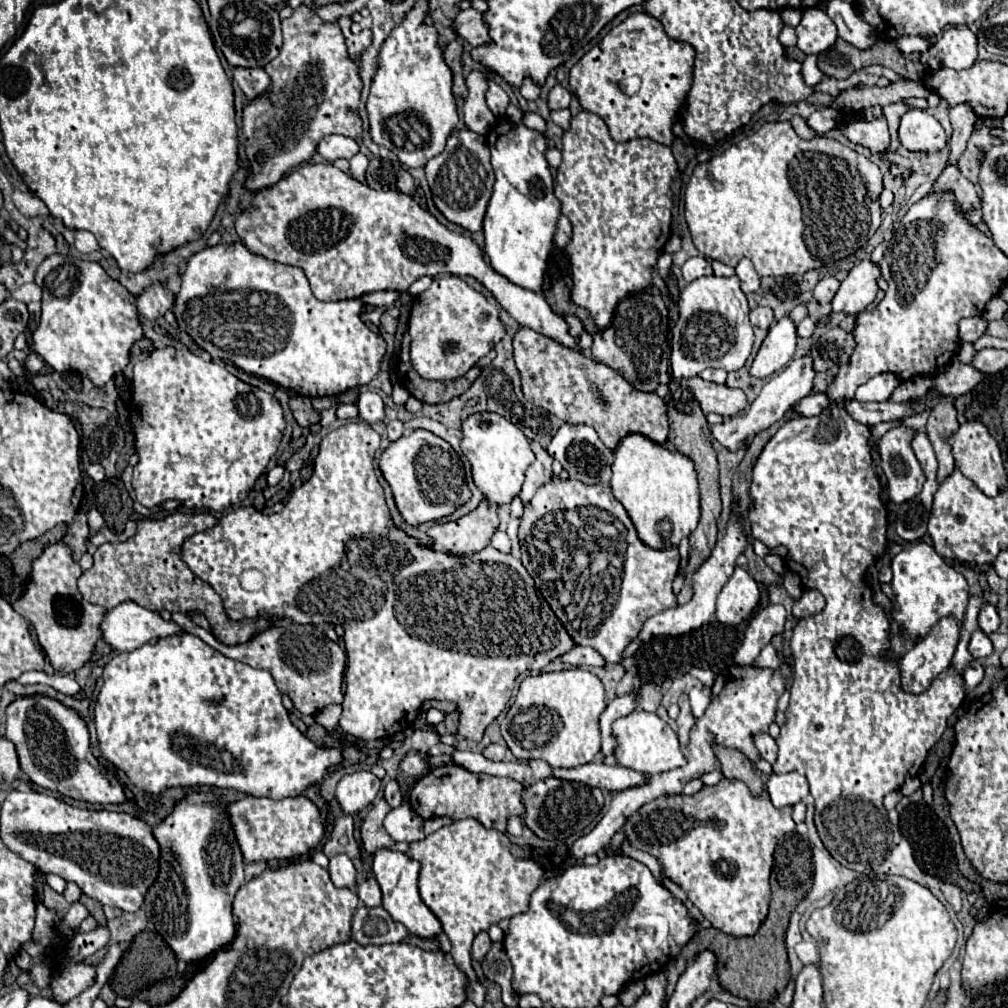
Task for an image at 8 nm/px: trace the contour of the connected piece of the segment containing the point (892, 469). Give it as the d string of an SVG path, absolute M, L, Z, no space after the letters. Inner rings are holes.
M905 425L889 429L879 441L881 467L887 477L887 491L893 503L903 503L919 495L925 479L923 469L911 449L915 429Z

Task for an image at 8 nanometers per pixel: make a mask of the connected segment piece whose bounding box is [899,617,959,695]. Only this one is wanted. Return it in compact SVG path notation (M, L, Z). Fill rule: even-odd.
M953 617L941 619L933 629L931 635L927 635L927 639L923 639L923 643L915 643L911 647L909 653L905 653L899 659L899 673L901 673L901 687L907 693L923 693L933 679L945 671L951 663L951 655L955 653L955 639L959 639L959 623L955 623Z

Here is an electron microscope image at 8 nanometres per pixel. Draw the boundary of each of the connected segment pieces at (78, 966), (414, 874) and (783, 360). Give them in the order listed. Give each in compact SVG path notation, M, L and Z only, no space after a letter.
M83 961L61 967L51 979L51 997L61 1005L69 1003L73 997L95 983L95 969L97 965L89 965Z
M379 849L373 857L373 873L381 885L381 891L383 891L383 909L391 915L391 919L403 923L409 929L409 933L423 937L423 939L437 937L443 931L441 921L435 917L435 913L419 897L419 889L417 889L419 863L415 859L407 857L405 853L399 853L399 851Z
M789 315L781 317L767 333L761 343L761 349L751 365L751 375L765 379L775 371L783 369L795 353L797 345L797 327Z

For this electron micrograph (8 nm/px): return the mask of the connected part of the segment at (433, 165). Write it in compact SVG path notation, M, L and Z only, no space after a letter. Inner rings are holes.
M469 129L455 131L445 145L445 151L429 159L425 165L427 183L435 201L435 207L447 217L447 221L475 233L483 229L483 217L493 193L495 173L489 163L489 145L483 135Z

